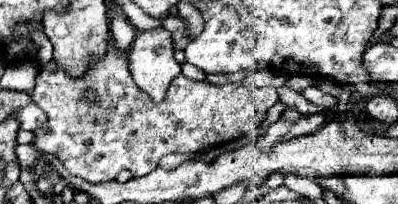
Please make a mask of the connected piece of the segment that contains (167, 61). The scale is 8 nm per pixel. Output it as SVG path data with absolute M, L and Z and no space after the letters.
M165 28L139 32L137 38L131 44L131 50L129 50L129 72L131 72L133 80L135 80L135 84L141 90L145 90L151 96L153 102L161 102L165 98L167 88L169 88L171 80L175 78L175 74L181 72L181 66L173 58L171 32L167 32Z

